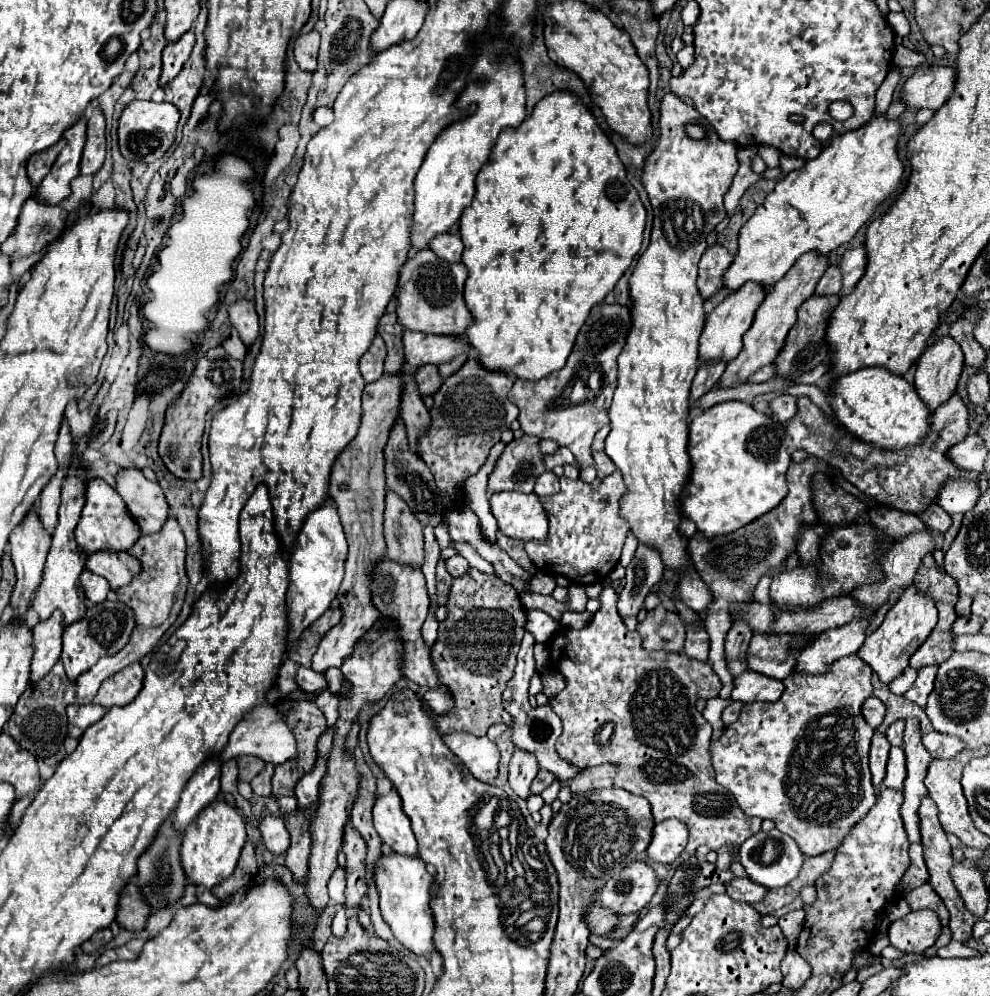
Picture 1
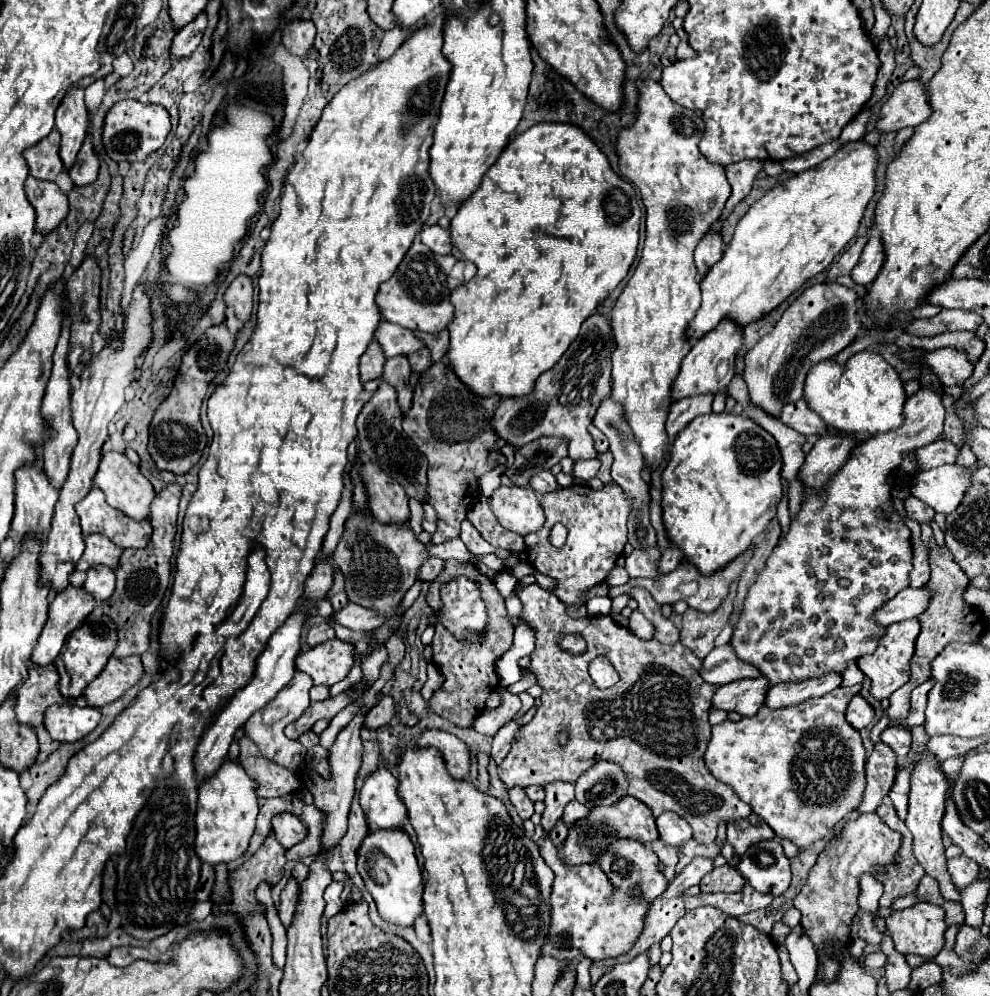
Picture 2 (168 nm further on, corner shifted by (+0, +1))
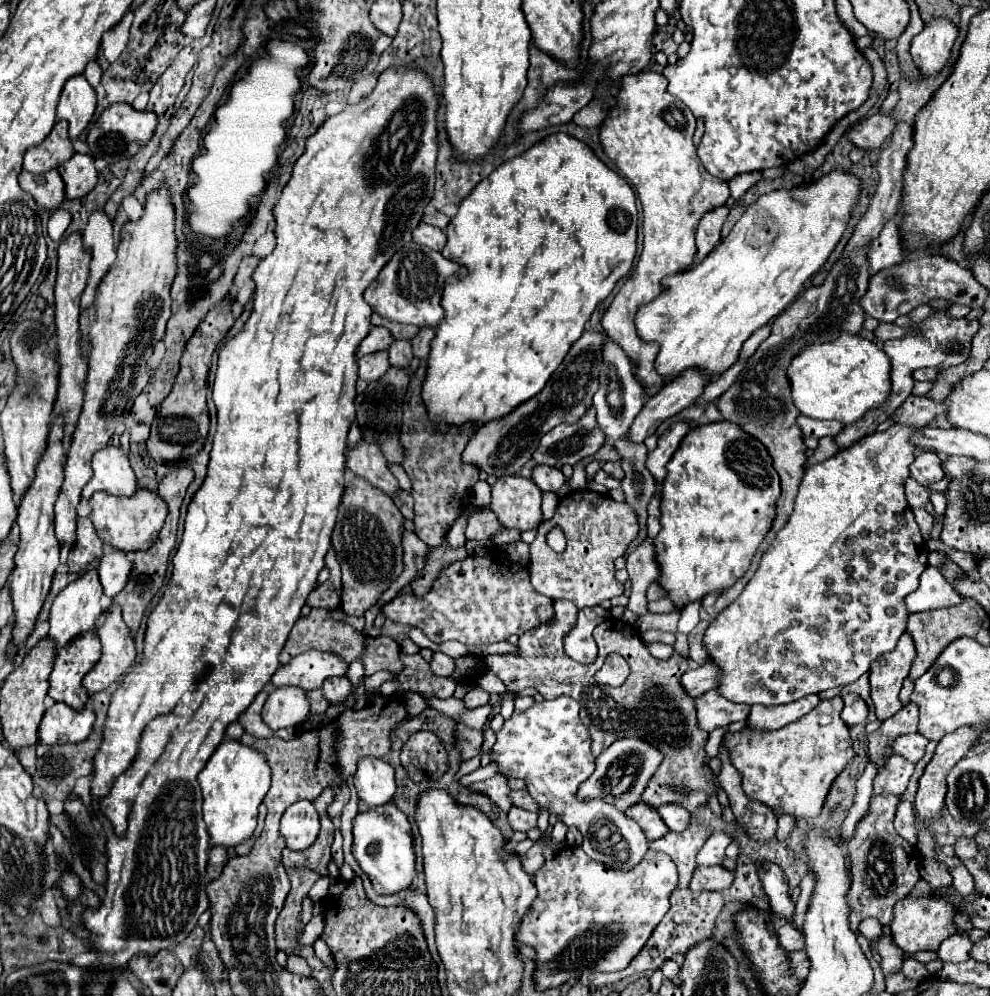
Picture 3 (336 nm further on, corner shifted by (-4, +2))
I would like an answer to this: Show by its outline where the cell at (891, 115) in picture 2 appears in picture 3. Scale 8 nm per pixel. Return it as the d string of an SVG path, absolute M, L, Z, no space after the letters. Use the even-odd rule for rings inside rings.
M878 111L876 115L854 125L852 131L848 131L848 135L856 147L878 149L894 133L898 123L900 121L894 117L894 111L888 111L888 113Z

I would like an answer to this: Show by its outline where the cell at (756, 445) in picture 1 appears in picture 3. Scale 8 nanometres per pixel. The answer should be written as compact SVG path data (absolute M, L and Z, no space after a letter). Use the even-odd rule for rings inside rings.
M730 421L694 427L682 439L666 467L668 475L662 487L662 529L654 541L656 559L662 569L658 581L668 597L678 607L684 607L692 601L700 601L712 591L726 591L746 573L752 555L758 551L758 545L774 521L776 501L780 497L780 477L768 449L738 423Z

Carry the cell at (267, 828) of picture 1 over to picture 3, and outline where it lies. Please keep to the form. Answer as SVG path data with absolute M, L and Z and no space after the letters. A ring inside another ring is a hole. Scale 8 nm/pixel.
M296 801L282 815L280 833L286 839L286 845L294 851L308 849L318 837L318 813L310 801Z

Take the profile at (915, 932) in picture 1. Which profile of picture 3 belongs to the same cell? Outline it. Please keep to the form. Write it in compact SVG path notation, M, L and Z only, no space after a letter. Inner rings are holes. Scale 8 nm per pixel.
M922 897L922 899L900 899L894 905L894 919L890 923L892 927L892 939L894 943L908 955L914 955L918 951L938 951L940 943L956 933L954 927L954 915L956 911L940 897Z

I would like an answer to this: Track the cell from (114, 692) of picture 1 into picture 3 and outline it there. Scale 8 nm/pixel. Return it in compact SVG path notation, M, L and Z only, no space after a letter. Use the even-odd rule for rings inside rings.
M112 605L110 609L106 609L106 613L108 613L106 623L98 627L102 657L96 663L96 669L92 669L82 681L88 695L96 695L108 689L114 681L118 681L126 673L128 667L134 665L136 659L136 647L128 633L126 623L122 621L120 607Z

